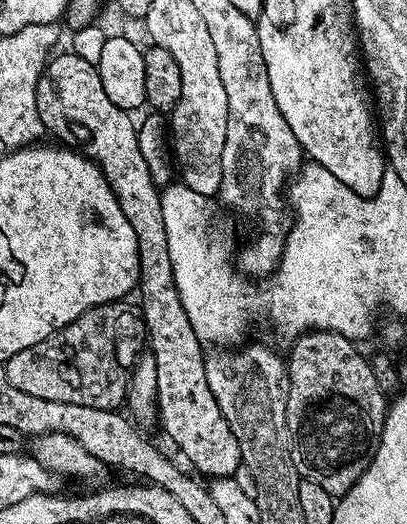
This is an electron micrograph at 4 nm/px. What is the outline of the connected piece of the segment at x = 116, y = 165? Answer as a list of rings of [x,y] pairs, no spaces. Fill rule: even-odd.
[[[59,55],[49,58],[40,80],[36,82],[36,115],[42,117],[45,132],[56,138],[53,140],[69,148],[79,149],[100,166],[100,171],[106,177],[122,213],[126,213],[126,221],[130,221],[130,229],[134,229],[140,258],[138,307],[142,312],[143,326],[146,331],[148,327],[148,335],[152,338],[150,357],[155,360],[158,369],[158,423],[164,426],[165,433],[180,446],[181,453],[201,471],[201,476],[208,475],[207,477],[212,479],[235,476],[238,472],[236,470],[241,470],[242,467],[240,446],[222,409],[219,408],[218,401],[214,399],[214,393],[210,391],[204,368],[205,348],[194,333],[194,325],[190,325],[190,317],[186,317],[186,309],[182,309],[182,297],[174,281],[174,265],[170,265],[170,241],[166,241],[166,221],[162,221],[161,188],[150,177],[150,169],[146,169],[146,157],[142,157],[142,149],[138,145],[137,124],[132,124],[133,116],[129,112],[123,111],[121,107],[114,105],[114,101],[110,101],[110,97],[106,97],[106,89],[102,89],[100,68],[93,60],[91,63],[80,55]]]

